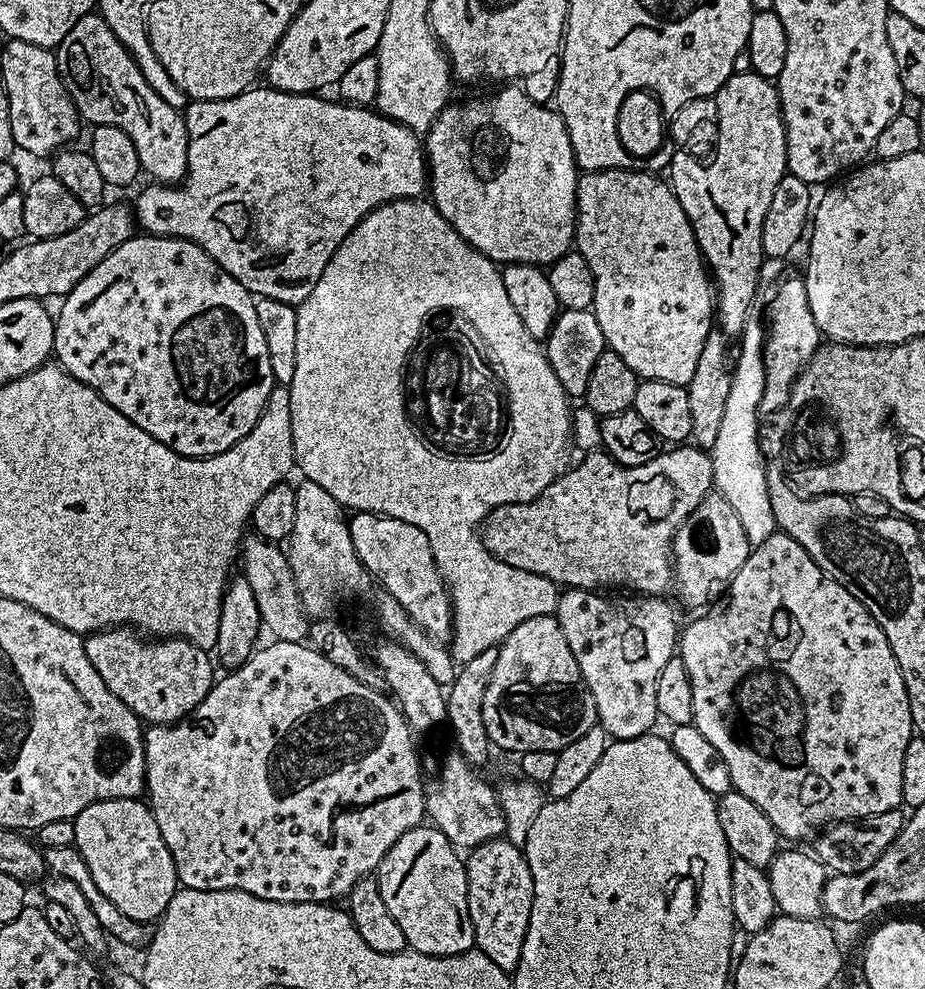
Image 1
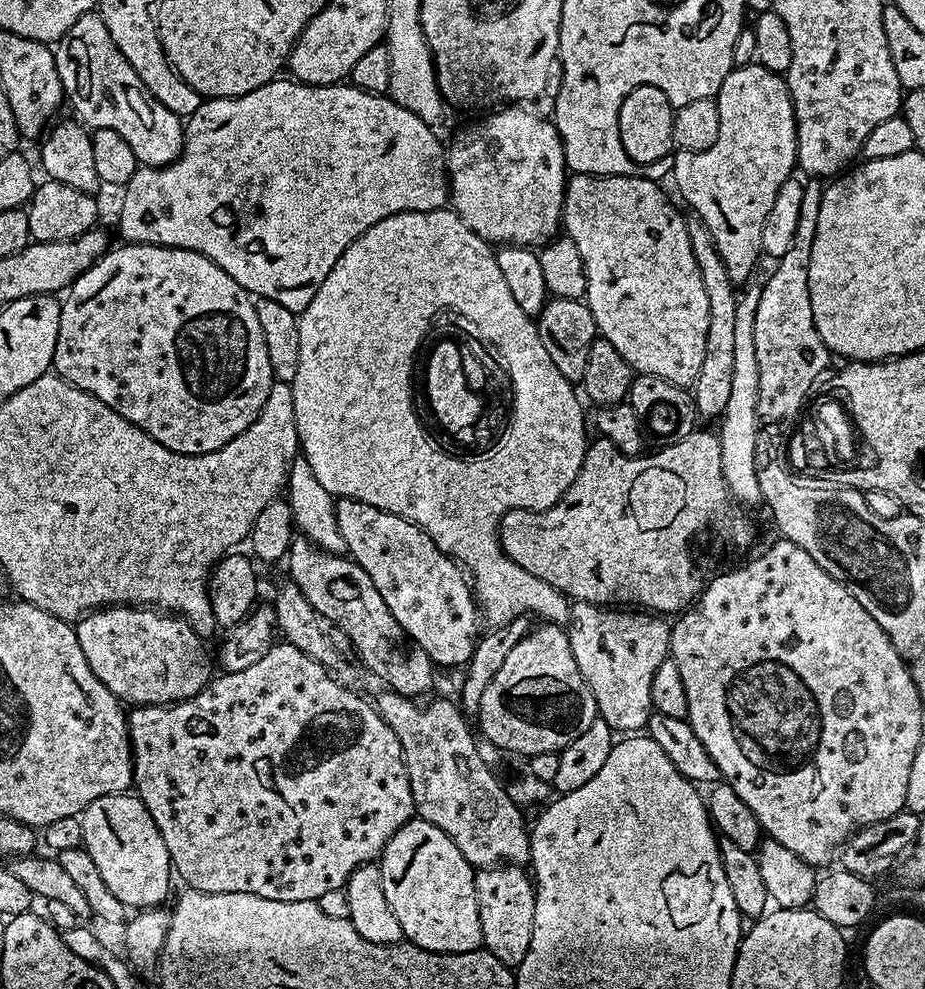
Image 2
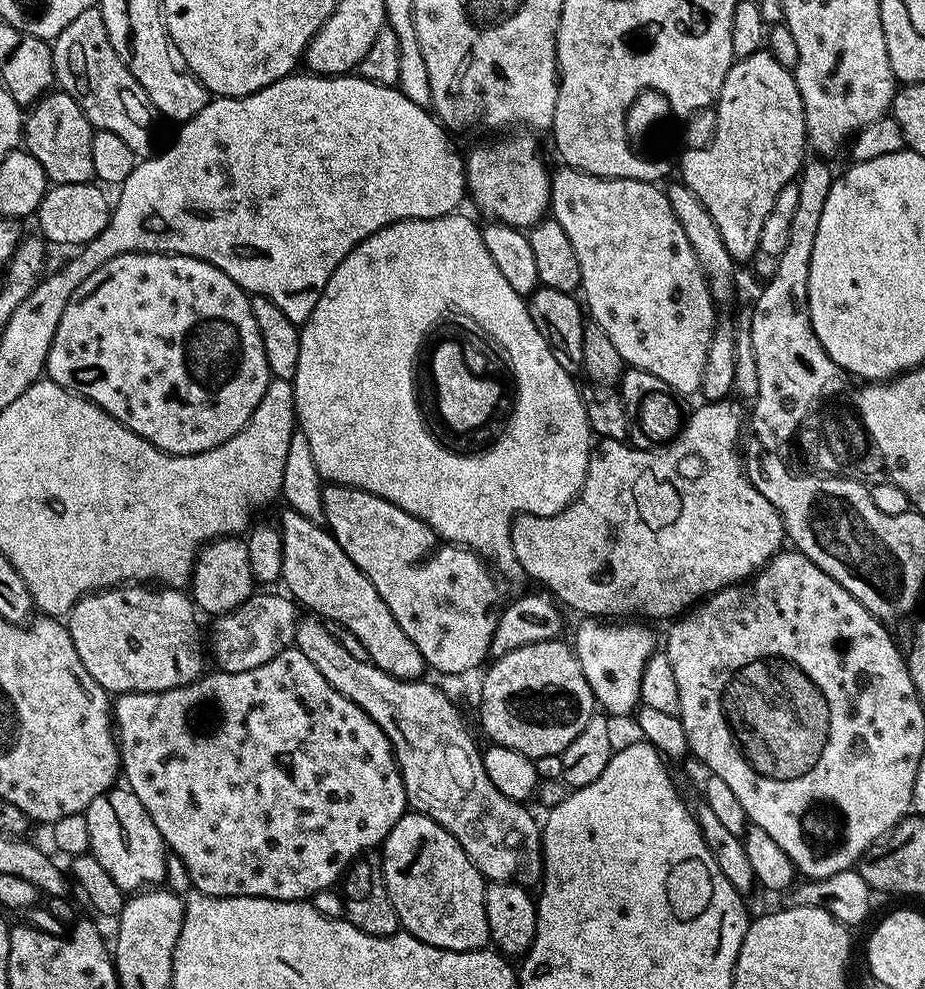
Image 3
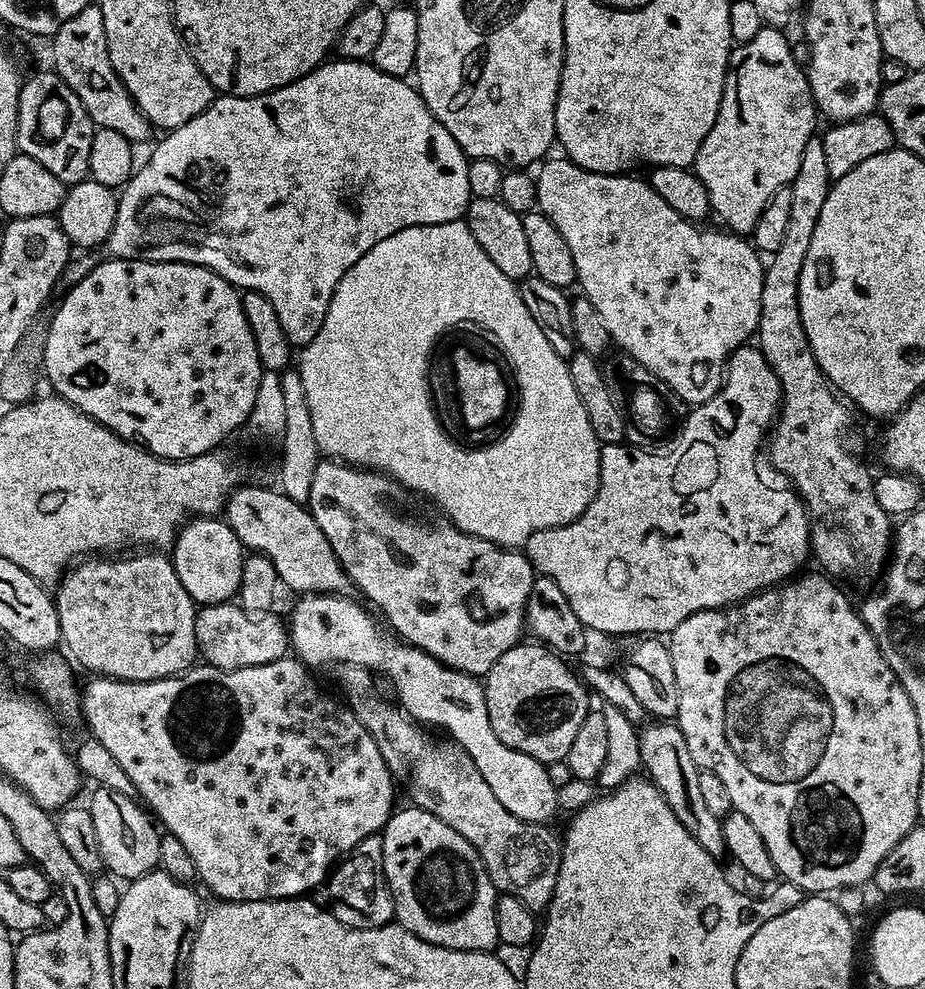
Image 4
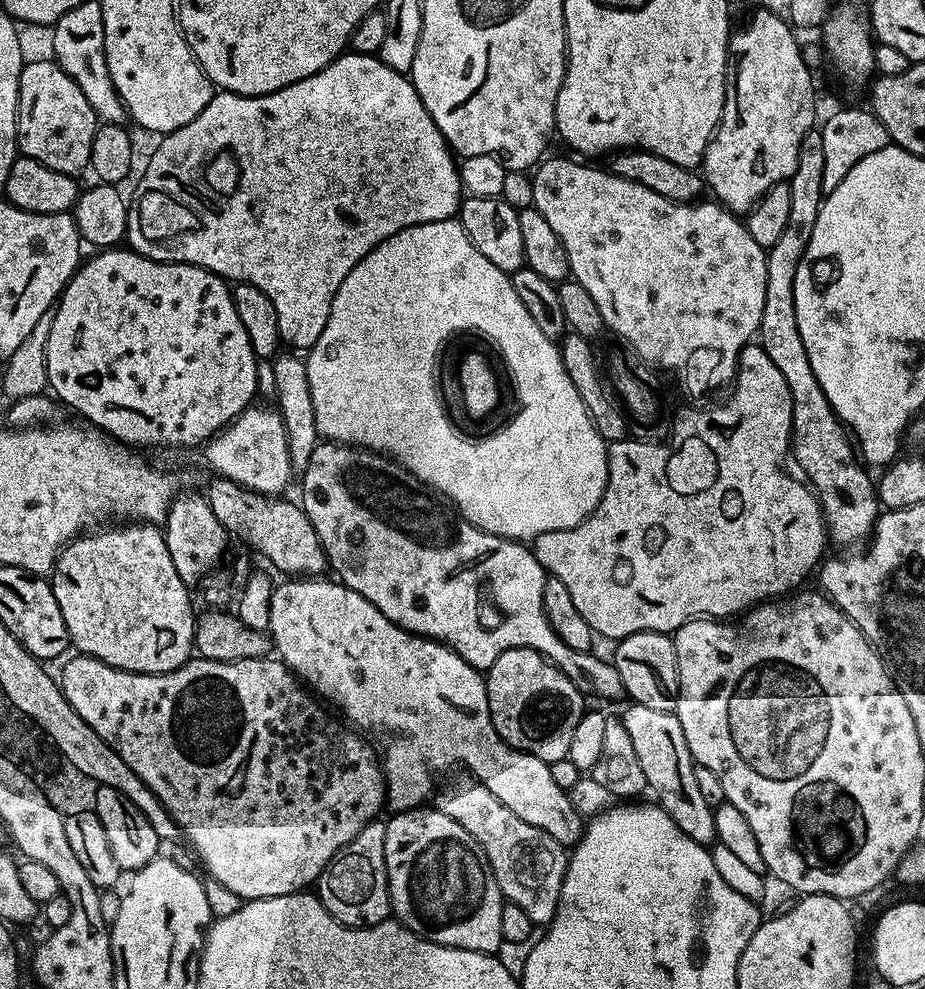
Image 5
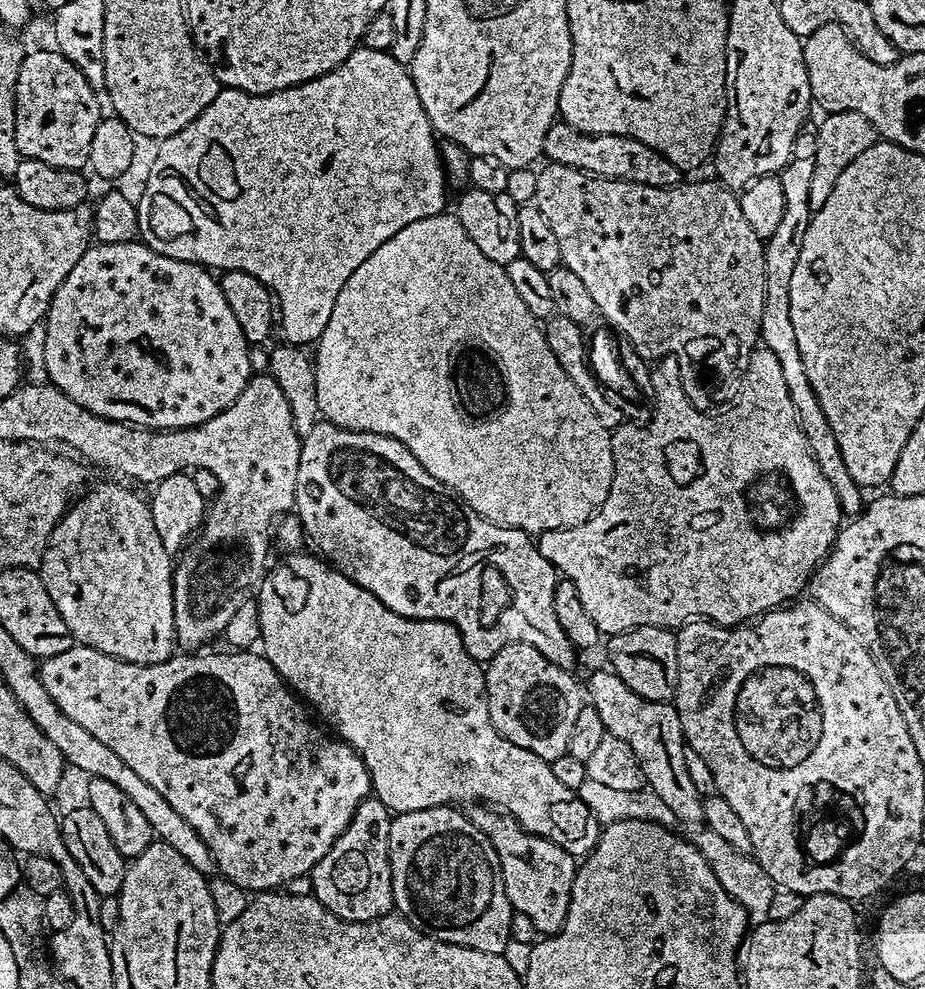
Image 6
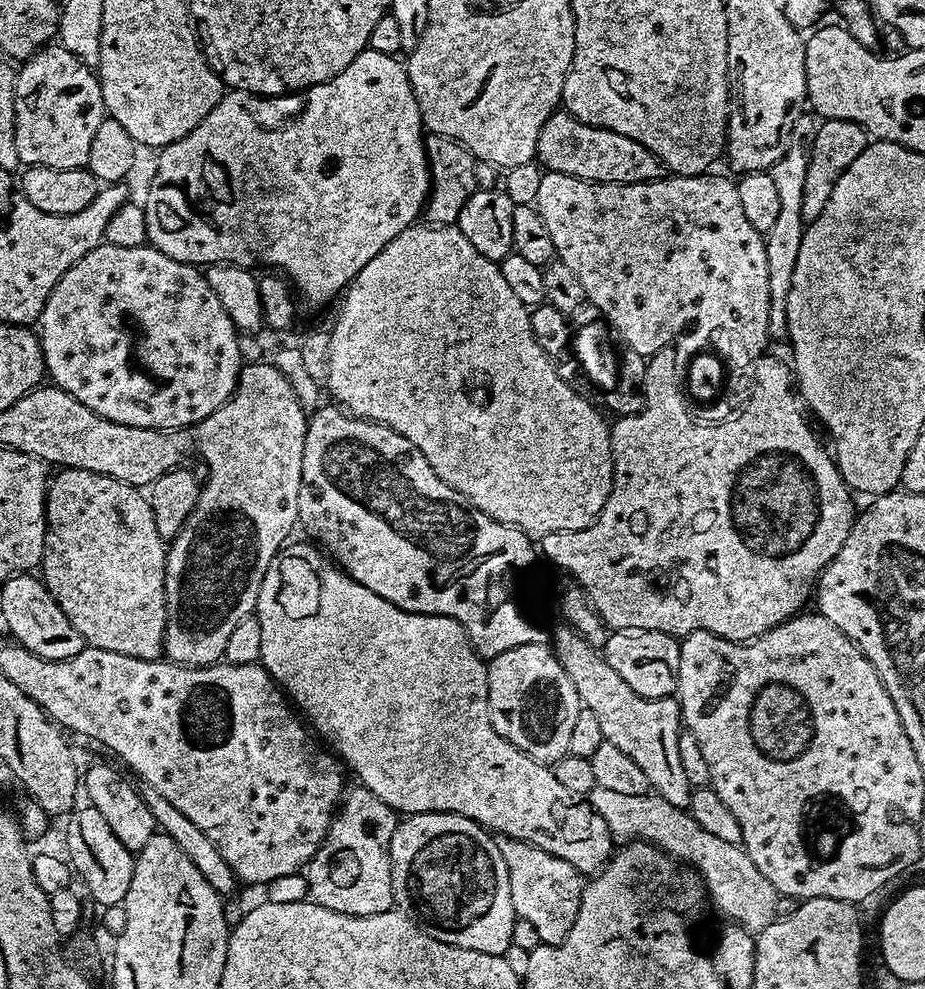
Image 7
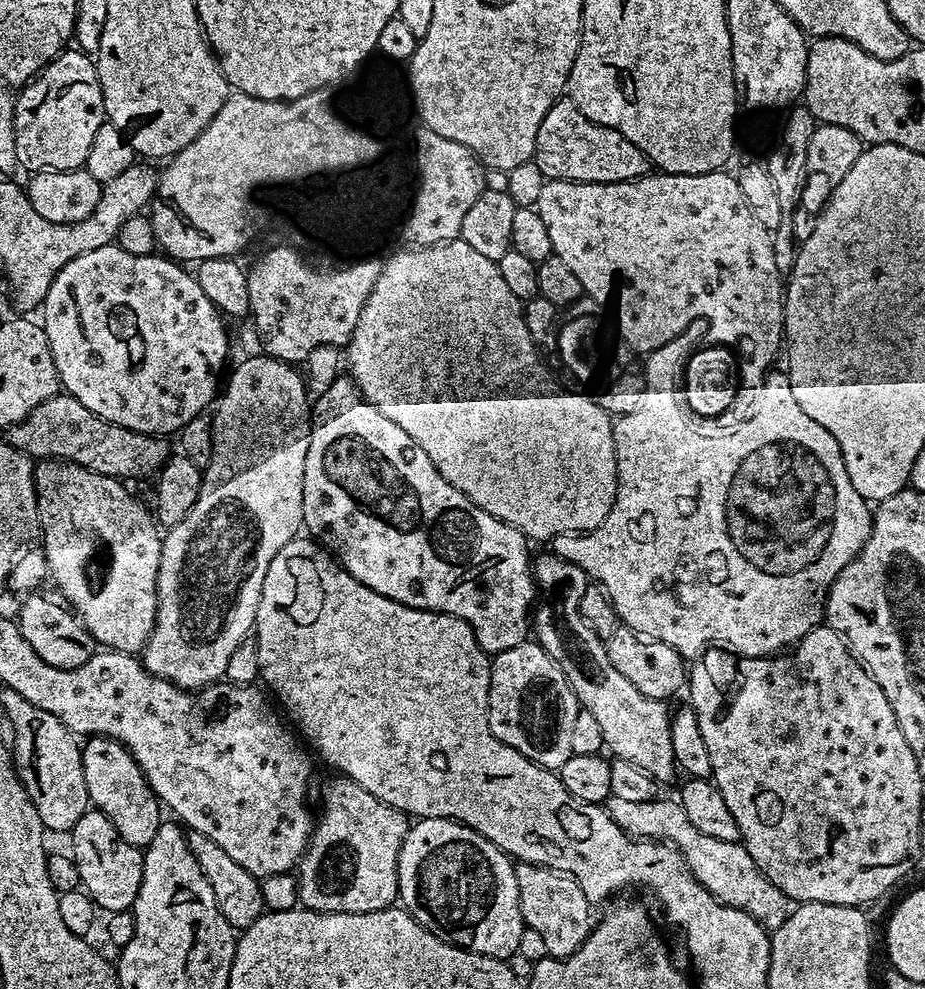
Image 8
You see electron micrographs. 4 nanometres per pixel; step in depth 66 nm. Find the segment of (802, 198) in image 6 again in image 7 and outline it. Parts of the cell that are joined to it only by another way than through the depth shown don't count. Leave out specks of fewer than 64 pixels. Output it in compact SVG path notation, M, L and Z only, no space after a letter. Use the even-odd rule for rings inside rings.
M805 110L798 122L794 122L792 138L788 141L788 149L784 157L770 169L774 178L774 186L778 189L779 213L771 230L763 233L766 246L766 267L770 270L770 302L772 303L772 319L770 336L773 341L784 340L788 335L788 319L786 318L786 302L788 291L794 282L794 266L798 266L798 250L802 250L805 222L802 218L802 190L806 190L806 170L808 154L812 139L816 136L818 120L811 111Z

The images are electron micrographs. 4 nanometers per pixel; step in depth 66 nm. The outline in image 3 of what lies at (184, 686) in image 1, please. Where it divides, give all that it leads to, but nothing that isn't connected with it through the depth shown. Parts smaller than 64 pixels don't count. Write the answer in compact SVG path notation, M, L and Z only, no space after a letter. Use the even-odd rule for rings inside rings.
M128 582L80 597L68 611L66 627L74 642L74 650L78 650L78 658L82 658L82 666L90 670L90 678L101 684L105 692L165 692L192 684L203 675L204 644L200 642L196 616L195 603L185 591L171 586Z

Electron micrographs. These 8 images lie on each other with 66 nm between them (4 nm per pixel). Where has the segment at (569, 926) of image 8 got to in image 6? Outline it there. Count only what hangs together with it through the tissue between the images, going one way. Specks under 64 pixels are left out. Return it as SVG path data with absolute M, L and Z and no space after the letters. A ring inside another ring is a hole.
M476 806L472 810L470 819L473 826L482 830L490 846L494 846L494 854L500 863L500 877L504 883L506 898L510 898L512 911L526 914L526 918L534 922L537 933L555 936L566 922L578 867L577 857L564 852L562 846L528 832L514 817L503 811L493 810L488 806Z

